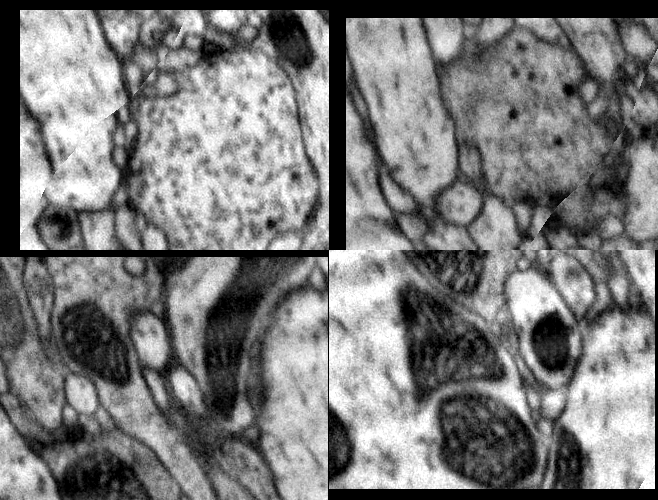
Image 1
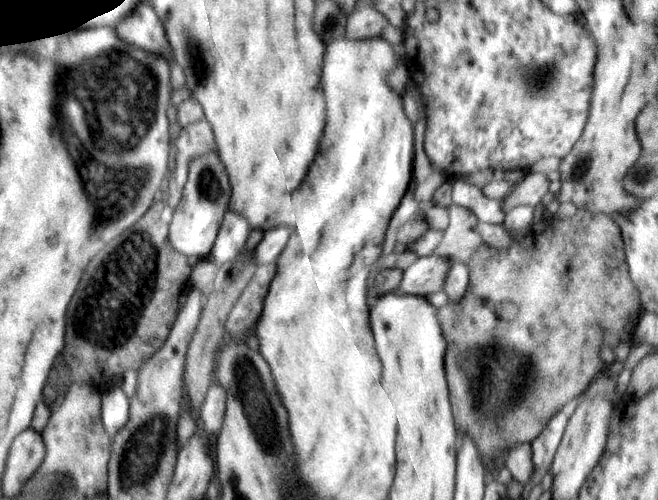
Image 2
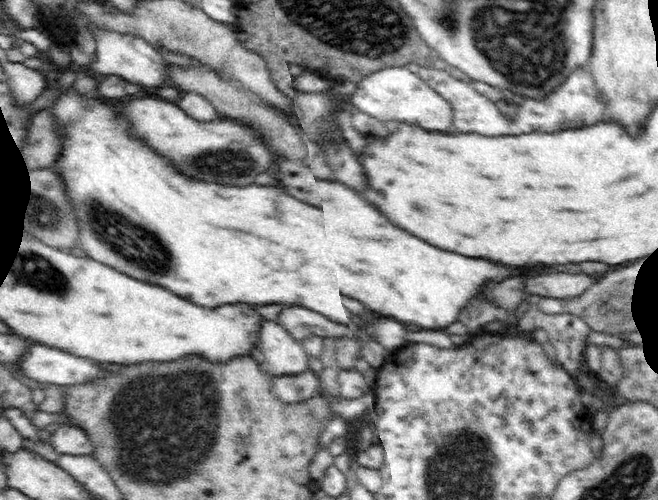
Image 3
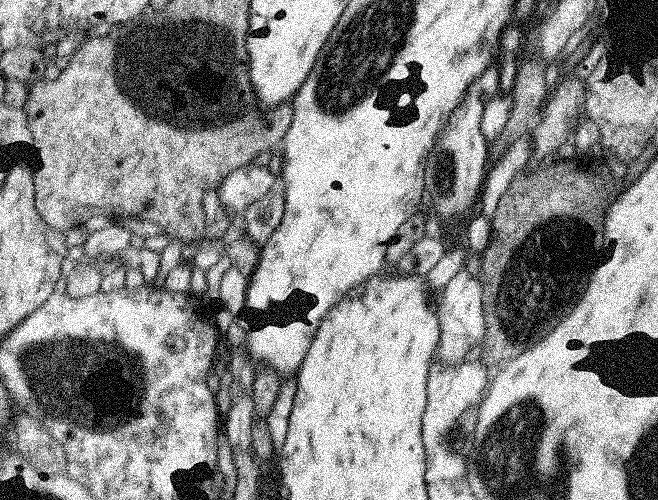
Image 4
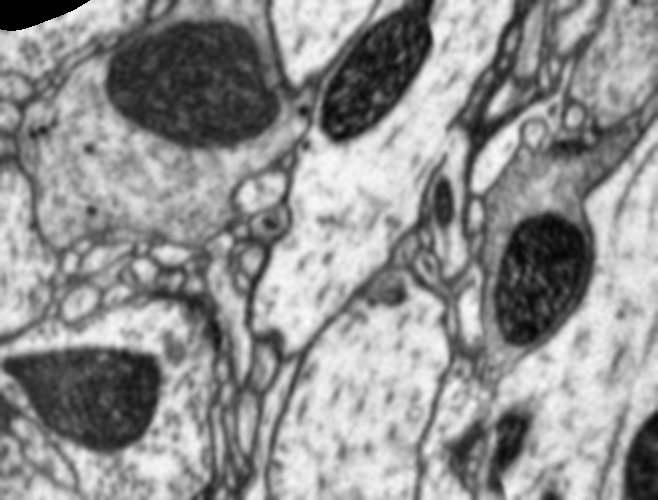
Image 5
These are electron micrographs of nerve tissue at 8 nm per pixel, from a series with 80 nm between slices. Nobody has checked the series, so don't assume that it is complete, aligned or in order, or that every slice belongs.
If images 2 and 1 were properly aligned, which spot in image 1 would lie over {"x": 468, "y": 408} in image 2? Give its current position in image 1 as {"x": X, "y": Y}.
{"x": 456, "y": 69}

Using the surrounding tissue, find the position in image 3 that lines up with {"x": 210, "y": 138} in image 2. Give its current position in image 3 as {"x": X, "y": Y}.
{"x": 479, "y": 131}

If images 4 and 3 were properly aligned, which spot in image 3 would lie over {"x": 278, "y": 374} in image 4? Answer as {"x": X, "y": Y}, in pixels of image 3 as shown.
{"x": 456, "y": 276}

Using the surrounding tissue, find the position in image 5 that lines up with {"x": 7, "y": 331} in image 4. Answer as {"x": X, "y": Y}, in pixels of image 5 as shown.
{"x": 13, "y": 345}

